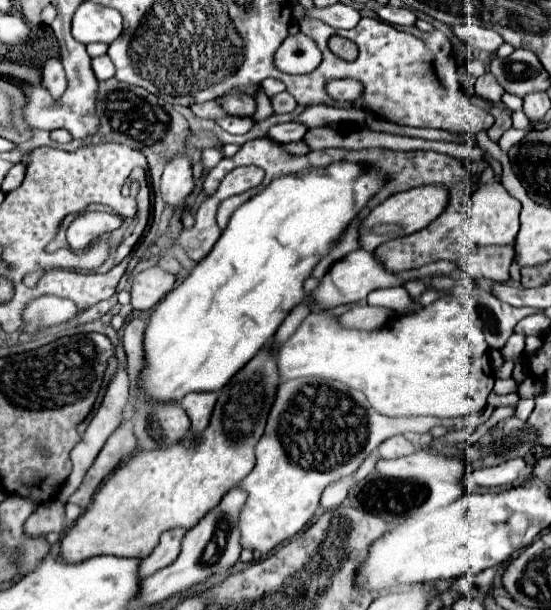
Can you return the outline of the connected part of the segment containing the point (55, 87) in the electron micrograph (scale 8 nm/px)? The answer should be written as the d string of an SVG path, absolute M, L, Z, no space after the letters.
M48 58L44 62L42 72L44 72L42 84L50 90L50 94L54 98L60 98L62 92L66 90L66 72L64 72L64 66L62 66L60 58Z

